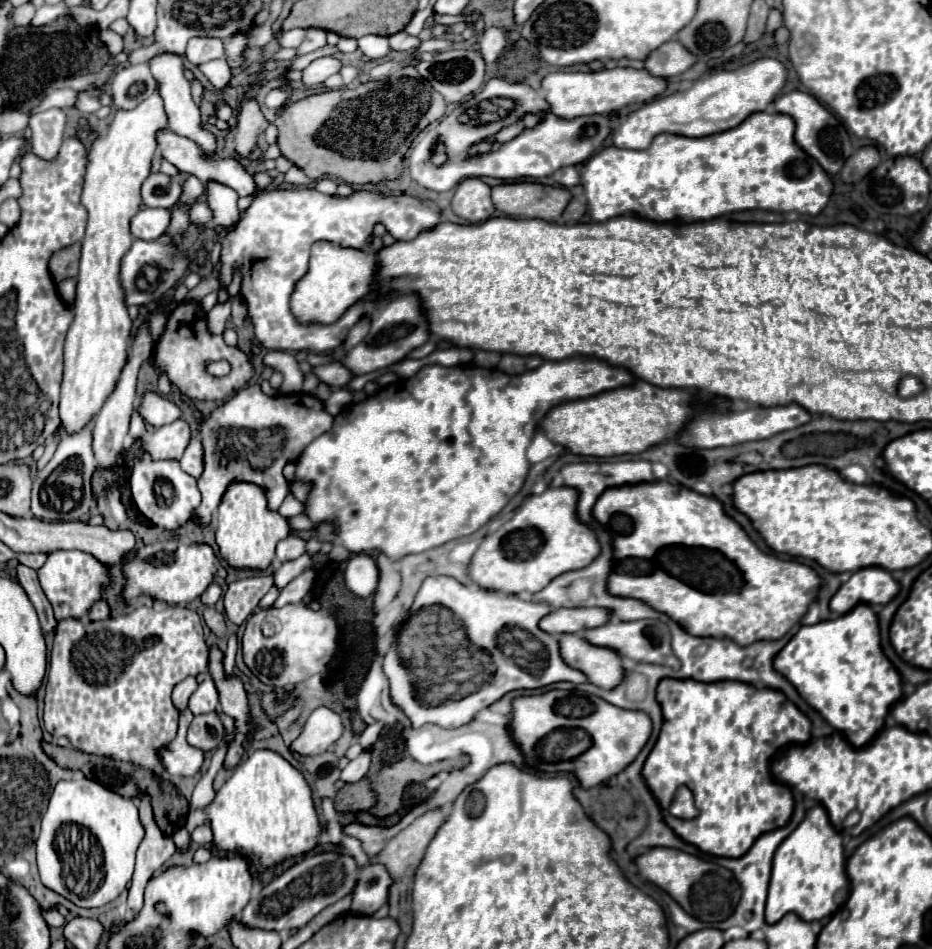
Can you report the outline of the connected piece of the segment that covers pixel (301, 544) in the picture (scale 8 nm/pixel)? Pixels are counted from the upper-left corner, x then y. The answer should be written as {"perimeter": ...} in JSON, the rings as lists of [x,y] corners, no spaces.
{"perimeter":[[[290,535],[276,545],[276,559],[280,563],[284,563],[284,561],[290,561],[294,557],[300,557],[304,551],[306,551],[306,541],[296,537],[296,535]]]}

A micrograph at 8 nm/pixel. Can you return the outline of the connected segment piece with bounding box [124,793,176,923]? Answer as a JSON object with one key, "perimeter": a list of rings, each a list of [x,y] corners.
{"perimeter":[[[140,793],[140,821],[144,825],[144,839],[136,853],[136,871],[132,877],[132,887],[128,889],[128,907],[124,915],[124,923],[130,923],[138,917],[142,905],[144,905],[144,889],[146,883],[152,879],[152,875],[176,853],[176,845],[170,837],[166,837],[160,827],[154,821],[152,813],[152,801],[148,793]]]}

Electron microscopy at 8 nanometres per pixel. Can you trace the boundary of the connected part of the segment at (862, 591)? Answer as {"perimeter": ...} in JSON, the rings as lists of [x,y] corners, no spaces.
{"perimeter":[[[866,567],[856,571],[832,597],[830,609],[838,615],[852,611],[856,605],[886,605],[900,591],[898,581],[882,567]]]}

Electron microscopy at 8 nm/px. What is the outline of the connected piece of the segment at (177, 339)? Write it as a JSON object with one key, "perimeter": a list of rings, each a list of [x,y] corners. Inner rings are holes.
{"perimeter":[[[194,301],[180,303],[168,315],[168,323],[164,327],[164,333],[154,343],[152,365],[160,367],[168,375],[168,379],[182,391],[182,395],[190,397],[192,401],[196,401],[196,399],[226,401],[236,391],[246,387],[248,381],[254,377],[254,365],[252,365],[250,357],[244,351],[240,351],[238,347],[228,347],[224,343],[222,335],[212,335],[208,331],[206,313]],[[220,359],[226,359],[232,367],[226,377],[214,377],[206,371],[208,361],[220,361]]]}

